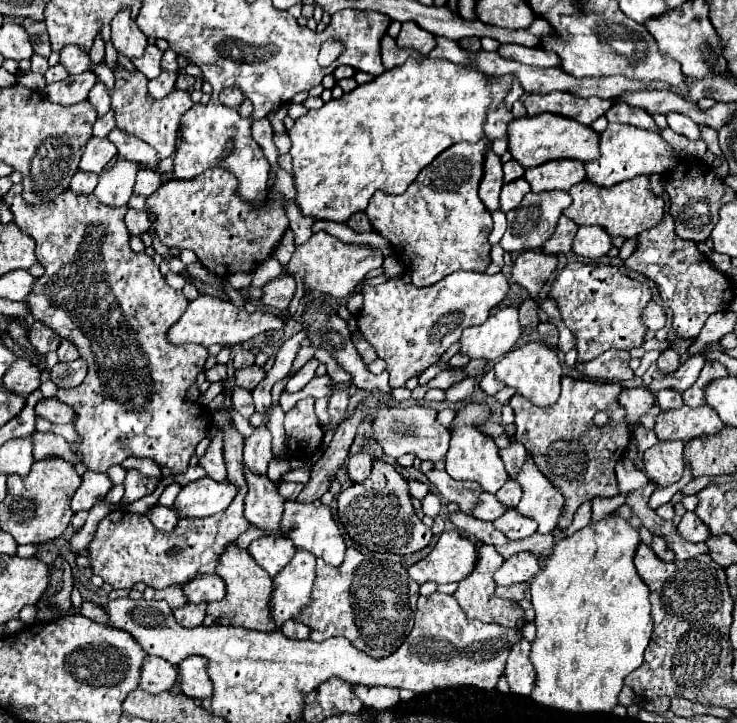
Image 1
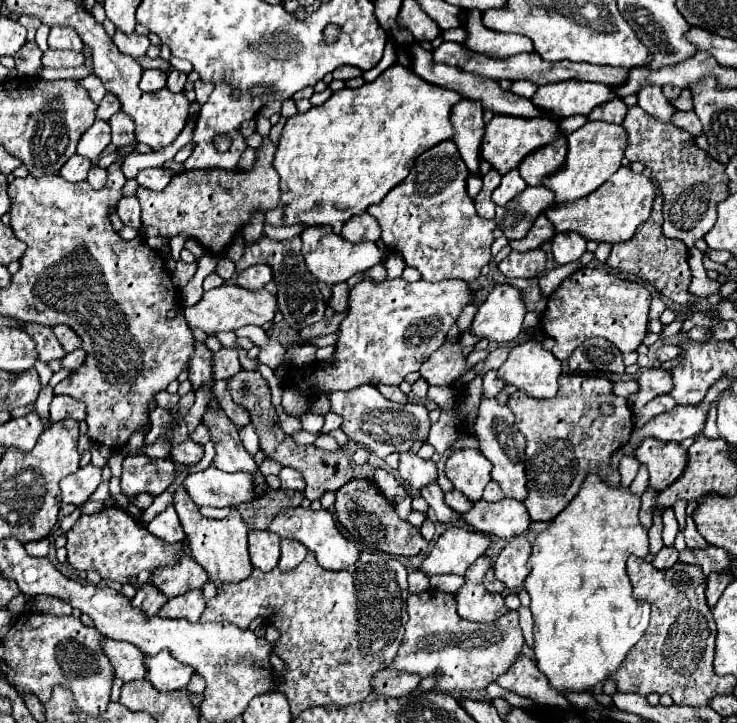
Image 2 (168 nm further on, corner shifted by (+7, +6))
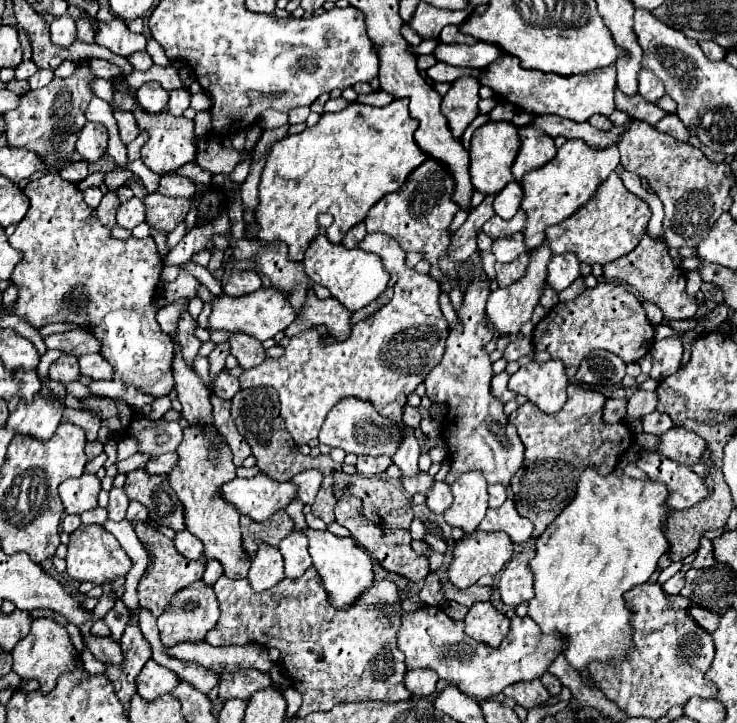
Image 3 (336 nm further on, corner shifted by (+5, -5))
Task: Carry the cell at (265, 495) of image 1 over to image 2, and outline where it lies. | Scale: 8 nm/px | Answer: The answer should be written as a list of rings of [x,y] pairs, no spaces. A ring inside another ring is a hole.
[[[207,407],[203,413],[201,423],[209,427],[211,441],[215,441],[215,467],[221,471],[247,471],[253,473],[257,483],[257,493],[267,491],[265,477],[261,475],[255,459],[243,449],[243,443],[239,441],[239,431],[231,423],[231,419],[219,409],[219,407]]]

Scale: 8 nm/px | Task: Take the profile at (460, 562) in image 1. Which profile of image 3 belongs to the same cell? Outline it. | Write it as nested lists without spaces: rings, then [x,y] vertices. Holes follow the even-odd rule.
[[[473,532],[473,534],[467,534],[465,538],[461,538],[459,542],[455,542],[451,562],[445,568],[445,578],[449,582],[453,582],[453,586],[457,586],[457,588],[469,588],[481,576],[497,574],[511,560],[511,556],[513,556],[513,544],[505,532],[493,532],[493,534]]]

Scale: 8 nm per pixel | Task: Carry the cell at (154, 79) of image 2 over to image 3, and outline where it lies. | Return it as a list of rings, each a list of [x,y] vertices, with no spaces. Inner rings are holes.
[[[147,82],[137,92],[137,102],[147,112],[159,112],[167,106],[169,92],[159,82]]]

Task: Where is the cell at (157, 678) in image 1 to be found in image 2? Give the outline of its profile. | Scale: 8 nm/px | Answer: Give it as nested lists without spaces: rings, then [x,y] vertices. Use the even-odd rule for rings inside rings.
[[[105,639],[101,645],[103,645],[103,653],[109,657],[115,669],[115,677],[123,679],[125,683],[135,681],[135,679],[145,679],[143,677],[143,653],[139,653],[135,645],[127,645],[127,643],[111,641],[111,639]]]

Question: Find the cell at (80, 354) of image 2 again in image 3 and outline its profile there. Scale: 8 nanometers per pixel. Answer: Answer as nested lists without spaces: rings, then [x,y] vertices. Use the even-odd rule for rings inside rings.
[[[85,354],[79,358],[81,374],[89,376],[93,380],[109,380],[113,374],[111,364],[101,354]]]

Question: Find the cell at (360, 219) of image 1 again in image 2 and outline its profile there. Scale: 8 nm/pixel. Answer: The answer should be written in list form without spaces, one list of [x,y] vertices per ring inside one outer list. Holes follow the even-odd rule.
[[[361,213],[359,217],[353,217],[351,221],[347,221],[341,235],[351,243],[361,243],[361,241],[377,243],[381,237],[379,225],[377,225],[375,217],[371,217],[369,213]]]

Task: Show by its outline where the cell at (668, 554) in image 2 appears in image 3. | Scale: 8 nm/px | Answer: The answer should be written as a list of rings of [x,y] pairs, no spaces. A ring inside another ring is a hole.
[[[677,572],[675,576],[671,576],[665,584],[661,584],[661,588],[667,592],[667,594],[679,594],[681,588],[685,584],[685,574],[683,572]]]

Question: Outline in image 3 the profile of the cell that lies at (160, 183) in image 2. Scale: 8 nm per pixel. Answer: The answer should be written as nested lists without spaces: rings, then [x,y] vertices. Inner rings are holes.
[[[165,174],[159,180],[159,194],[163,196],[181,196],[181,198],[191,198],[195,194],[195,184],[189,178],[177,176],[177,174]]]

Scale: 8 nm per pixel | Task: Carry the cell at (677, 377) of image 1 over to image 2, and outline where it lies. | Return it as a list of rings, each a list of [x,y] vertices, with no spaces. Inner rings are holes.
[[[647,369],[639,375],[637,379],[639,383],[639,391],[635,393],[635,397],[631,397],[631,411],[637,415],[645,403],[649,403],[651,399],[655,399],[657,395],[665,395],[671,391],[671,375],[669,371],[663,369]]]

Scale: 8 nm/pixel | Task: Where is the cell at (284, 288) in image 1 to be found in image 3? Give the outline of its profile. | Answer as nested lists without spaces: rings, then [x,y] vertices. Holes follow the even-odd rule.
[[[245,270],[245,272],[233,272],[229,276],[229,280],[223,284],[223,292],[229,294],[229,296],[245,296],[245,294],[251,294],[255,290],[261,288],[261,278],[257,272],[253,270]]]

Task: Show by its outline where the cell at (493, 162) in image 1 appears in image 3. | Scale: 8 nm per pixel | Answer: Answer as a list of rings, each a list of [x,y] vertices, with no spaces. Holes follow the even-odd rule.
[[[459,78],[451,84],[451,90],[443,96],[441,112],[449,122],[451,134],[461,140],[467,126],[479,116],[479,80]]]

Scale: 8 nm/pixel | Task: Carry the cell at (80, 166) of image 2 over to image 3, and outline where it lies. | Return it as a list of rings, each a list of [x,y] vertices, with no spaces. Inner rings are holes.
[[[79,160],[79,162],[71,162],[69,166],[65,166],[59,174],[63,180],[67,180],[71,184],[79,184],[81,180],[85,180],[89,176],[89,170],[87,170],[87,164],[83,160]]]

